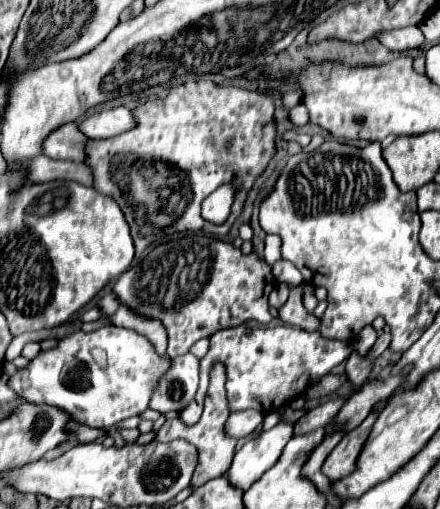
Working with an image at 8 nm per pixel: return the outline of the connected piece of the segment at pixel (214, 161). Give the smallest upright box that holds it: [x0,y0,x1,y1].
[85,80,275,262]

